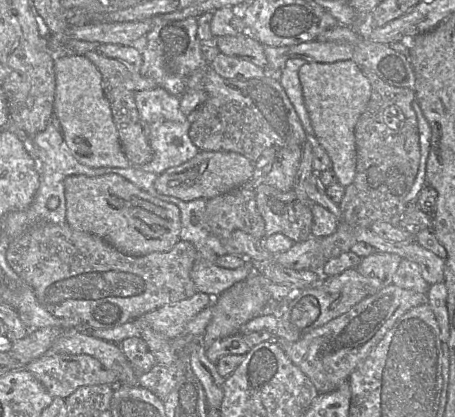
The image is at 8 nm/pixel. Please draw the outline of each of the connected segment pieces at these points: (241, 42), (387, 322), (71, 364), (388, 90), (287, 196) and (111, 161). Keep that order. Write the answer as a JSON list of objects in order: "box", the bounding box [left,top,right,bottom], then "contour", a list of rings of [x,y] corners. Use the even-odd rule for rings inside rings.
[{"box":[215,34,267,68],"contour":[[[250,34],[216,37],[215,45],[222,54],[267,68],[265,46]]]},{"box":[238,283,428,393],"contour":[[[391,283],[377,293],[362,299],[346,313],[314,329],[295,342],[275,339],[278,318],[273,315],[257,316],[243,325],[238,333],[246,335],[251,332],[267,331],[273,334],[274,341],[309,377],[318,392],[327,393],[348,380],[352,372],[364,361],[399,317],[423,303],[428,303],[427,294],[404,289]]]},{"box":[23,353,119,398],"contour":[[[45,353],[27,363],[23,369],[32,373],[52,397],[66,398],[81,386],[119,383],[114,371],[86,354]]]},{"box":[318,69,421,270],"contour":[[[362,69],[362,72],[370,81],[371,97],[365,111],[357,121],[354,131],[357,155],[356,173],[353,182],[345,187],[343,198],[338,204],[342,217],[337,230],[333,234],[319,239],[321,264],[318,270],[331,258],[350,252],[351,247],[357,243],[356,237],[359,230],[368,229],[376,221],[398,226],[407,206],[405,197],[410,191],[419,169],[421,156],[419,131],[417,116],[412,106],[416,100],[415,91],[391,86],[368,69]]]},{"box":[256,184,311,243],"contour":[[[256,184],[257,210],[265,223],[265,237],[281,233],[294,243],[311,237],[311,204],[302,203],[293,190],[282,192],[267,184]]]},{"box":[54,55,128,168],"contour":[[[84,55],[56,58],[56,96],[54,114],[61,124],[67,148],[81,164],[92,168],[128,168],[127,159],[105,96],[102,75],[97,66]]]}]

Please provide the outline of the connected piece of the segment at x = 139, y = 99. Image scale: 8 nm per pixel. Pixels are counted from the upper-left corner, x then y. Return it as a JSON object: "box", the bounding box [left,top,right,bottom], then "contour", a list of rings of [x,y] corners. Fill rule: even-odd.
{"box":[135,87,200,175],"contour":[[[156,87],[152,90],[136,92],[135,101],[144,125],[149,125],[156,121],[164,121],[160,126],[157,126],[152,133],[148,132],[148,141],[153,150],[153,159],[149,163],[137,167],[145,172],[160,175],[170,168],[186,163],[200,152],[189,138],[188,131],[191,122],[189,122],[188,118],[180,109],[179,96],[174,96],[161,87]],[[175,139],[181,141],[180,145],[177,146],[174,143]]]}

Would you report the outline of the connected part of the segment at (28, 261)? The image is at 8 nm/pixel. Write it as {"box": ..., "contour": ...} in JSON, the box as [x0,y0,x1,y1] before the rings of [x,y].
{"box":[6,222,199,329],"contour":[[[67,222],[38,223],[13,239],[6,252],[9,265],[32,289],[43,308],[59,318],[80,320],[90,329],[114,328],[162,306],[193,297],[199,292],[190,277],[196,256],[194,245],[187,241],[178,241],[168,252],[127,255],[93,234],[73,229]]]}

